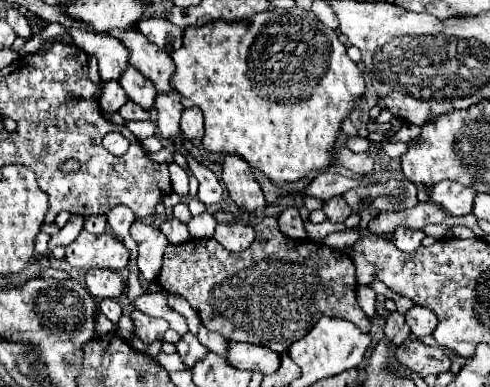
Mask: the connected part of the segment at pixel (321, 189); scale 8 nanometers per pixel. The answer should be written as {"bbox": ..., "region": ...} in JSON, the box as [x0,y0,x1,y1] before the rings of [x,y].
{"bbox":[301,171,369,201],"region":[[[323,171],[301,193],[307,195],[307,197],[317,197],[321,201],[327,201],[333,195],[343,195],[345,191],[355,189],[359,185],[369,185],[369,179],[359,179],[357,181],[357,179],[349,179],[349,177],[331,173],[331,171]]]}

